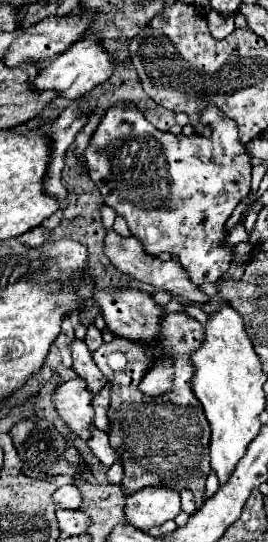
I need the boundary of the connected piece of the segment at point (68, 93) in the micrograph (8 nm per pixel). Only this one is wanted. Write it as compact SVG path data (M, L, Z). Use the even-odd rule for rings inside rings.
M86 37L76 41L70 49L66 49L62 55L58 55L54 61L50 61L46 65L46 69L38 71L36 77L36 87L40 89L52 89L58 93L58 97L74 101L80 95L84 95L86 91L90 91L94 85L98 85L100 81L106 81L112 75L112 63L106 55L106 51L98 45L96 37Z

